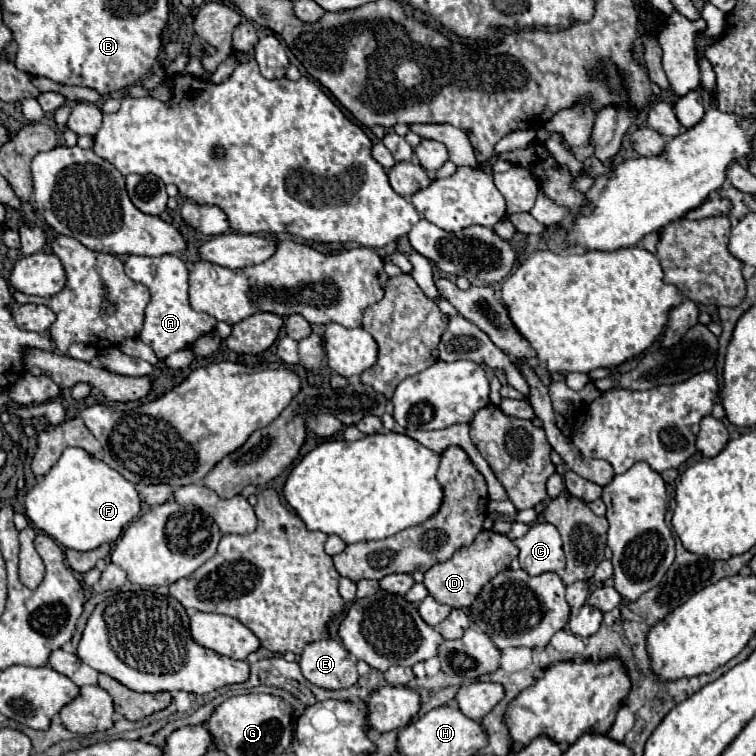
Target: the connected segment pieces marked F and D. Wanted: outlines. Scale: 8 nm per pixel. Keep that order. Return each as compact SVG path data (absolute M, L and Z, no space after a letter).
M67 448L51 472L25 496L27 518L61 546L87 552L105 542L115 542L123 528L137 518L141 498L127 478L93 458L83 448Z
M481 530L479 536L473 540L473 544L469 544L467 548L459 548L459 552L455 552L455 556L451 556L449 560L439 562L433 568L429 568L425 572L423 584L427 586L429 594L437 602L449 604L451 608L467 608L467 606L473 604L479 590L493 576L497 576L499 572L509 568L511 560L517 554L519 554L519 550L515 548L515 544L505 534L497 534L493 530Z

